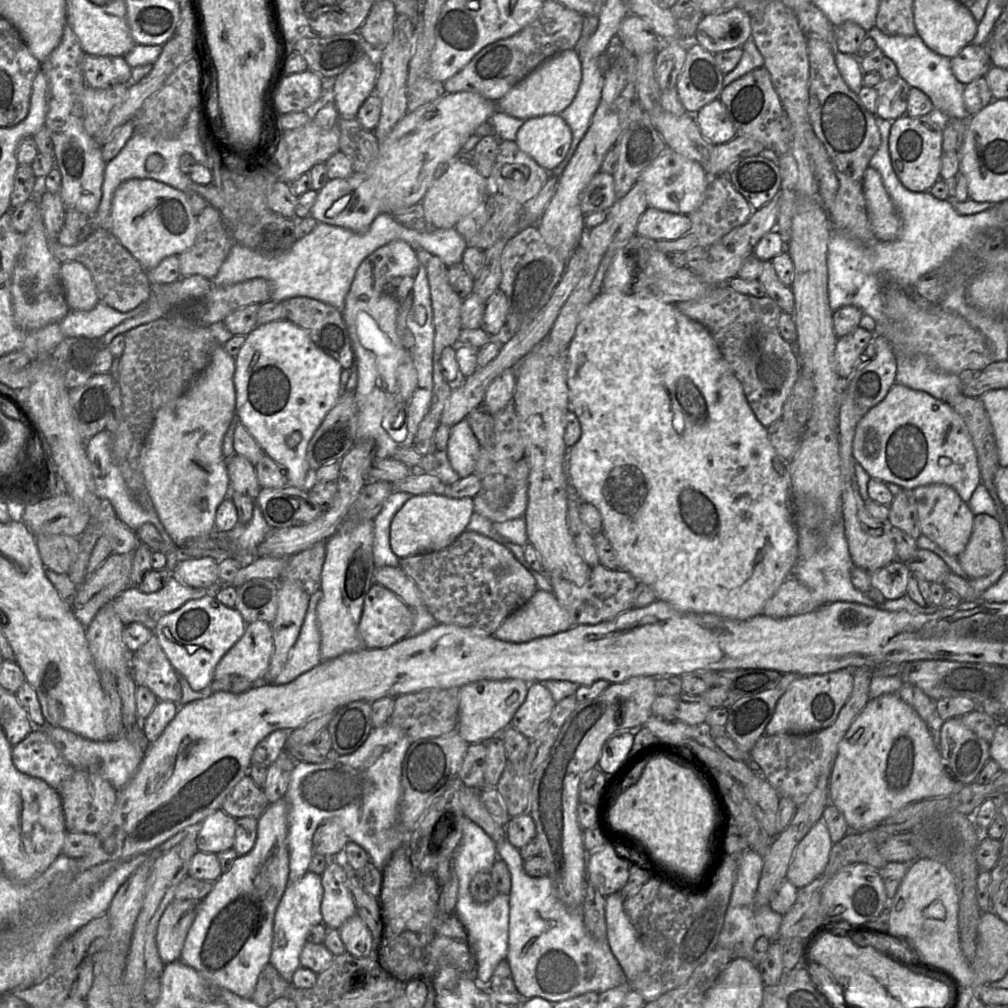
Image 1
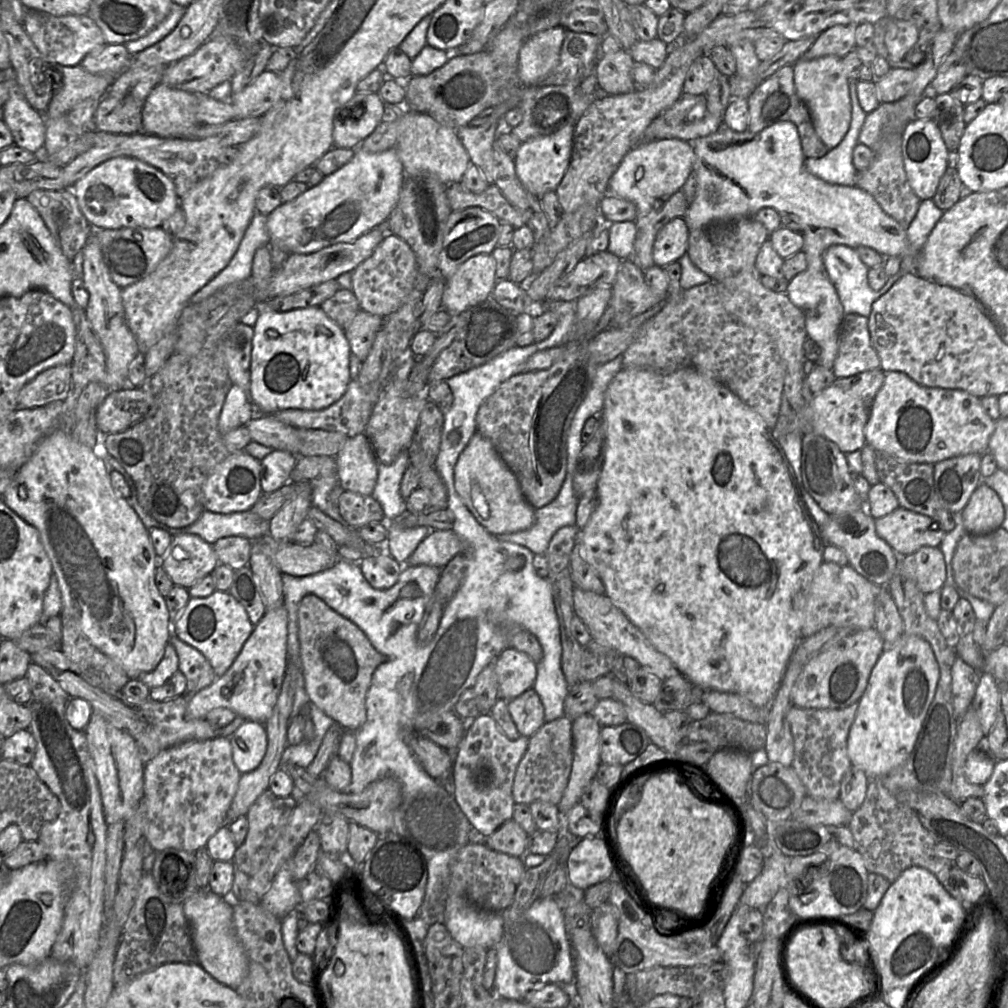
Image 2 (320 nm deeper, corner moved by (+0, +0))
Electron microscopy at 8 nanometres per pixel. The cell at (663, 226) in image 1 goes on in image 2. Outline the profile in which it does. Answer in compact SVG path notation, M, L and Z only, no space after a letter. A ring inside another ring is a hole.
M683 217L669 221L658 232L653 246L654 263L660 267L678 261L688 249L689 229Z

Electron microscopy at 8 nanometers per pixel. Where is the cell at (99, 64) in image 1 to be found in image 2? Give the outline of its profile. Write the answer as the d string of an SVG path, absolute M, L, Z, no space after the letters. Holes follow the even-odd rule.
M24 8L23 28L40 54L57 66L76 66L91 52L106 44L102 30L88 15L54 16L45 12Z

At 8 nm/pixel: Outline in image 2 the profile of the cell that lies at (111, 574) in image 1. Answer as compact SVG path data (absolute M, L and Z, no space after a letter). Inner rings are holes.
M228 536L212 544L219 563L225 564L234 571L248 567L251 554L251 540L242 536Z

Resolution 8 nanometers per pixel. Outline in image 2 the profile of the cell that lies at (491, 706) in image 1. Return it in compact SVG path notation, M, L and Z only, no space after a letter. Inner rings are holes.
M504 649L493 662L499 696L506 701L532 688L537 676L537 663L526 653Z

